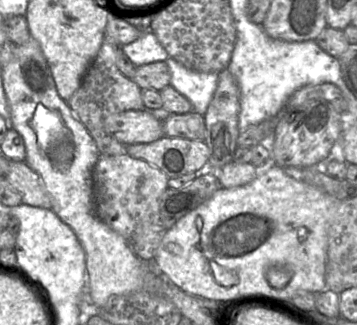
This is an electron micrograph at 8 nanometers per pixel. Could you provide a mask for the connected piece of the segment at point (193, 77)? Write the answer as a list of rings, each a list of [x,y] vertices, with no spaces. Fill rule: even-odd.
[[[168,57],[165,61],[171,72],[170,85],[185,96],[193,110],[204,115],[218,84],[218,73],[198,72]]]

